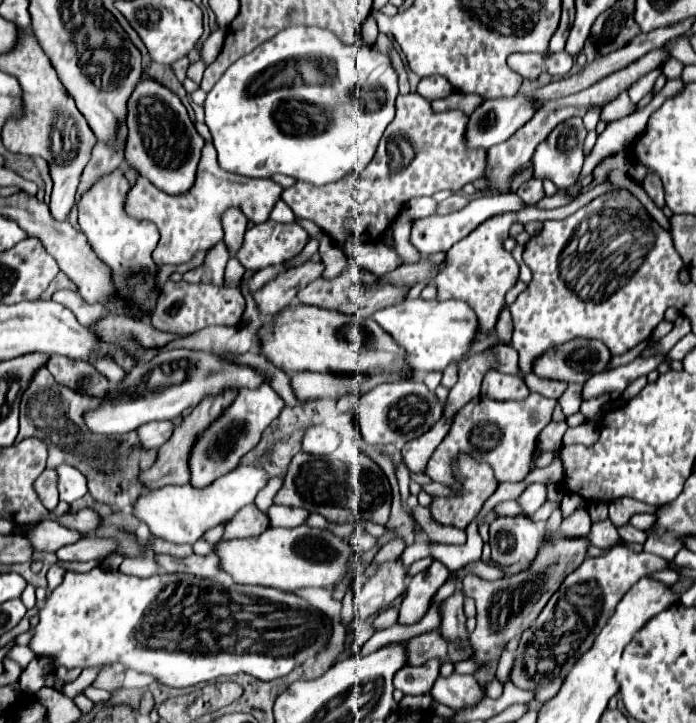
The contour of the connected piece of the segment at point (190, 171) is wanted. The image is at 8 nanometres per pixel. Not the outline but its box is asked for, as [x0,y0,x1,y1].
[127,79,205,195]

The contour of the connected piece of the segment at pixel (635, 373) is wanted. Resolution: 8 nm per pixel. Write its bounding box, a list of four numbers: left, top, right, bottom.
[581,357,665,401]

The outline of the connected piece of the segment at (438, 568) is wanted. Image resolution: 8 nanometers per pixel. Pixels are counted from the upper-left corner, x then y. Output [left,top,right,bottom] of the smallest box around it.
[399,559,449,625]

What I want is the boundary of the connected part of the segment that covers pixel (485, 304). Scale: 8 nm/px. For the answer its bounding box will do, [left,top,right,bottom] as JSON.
[435,183,615,331]

